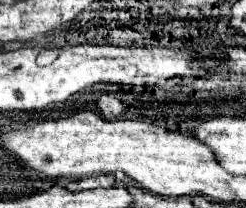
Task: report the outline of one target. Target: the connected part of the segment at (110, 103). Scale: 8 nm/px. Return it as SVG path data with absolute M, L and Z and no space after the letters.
M100 95L98 109L102 111L104 119L118 119L124 111L124 105L114 95Z

